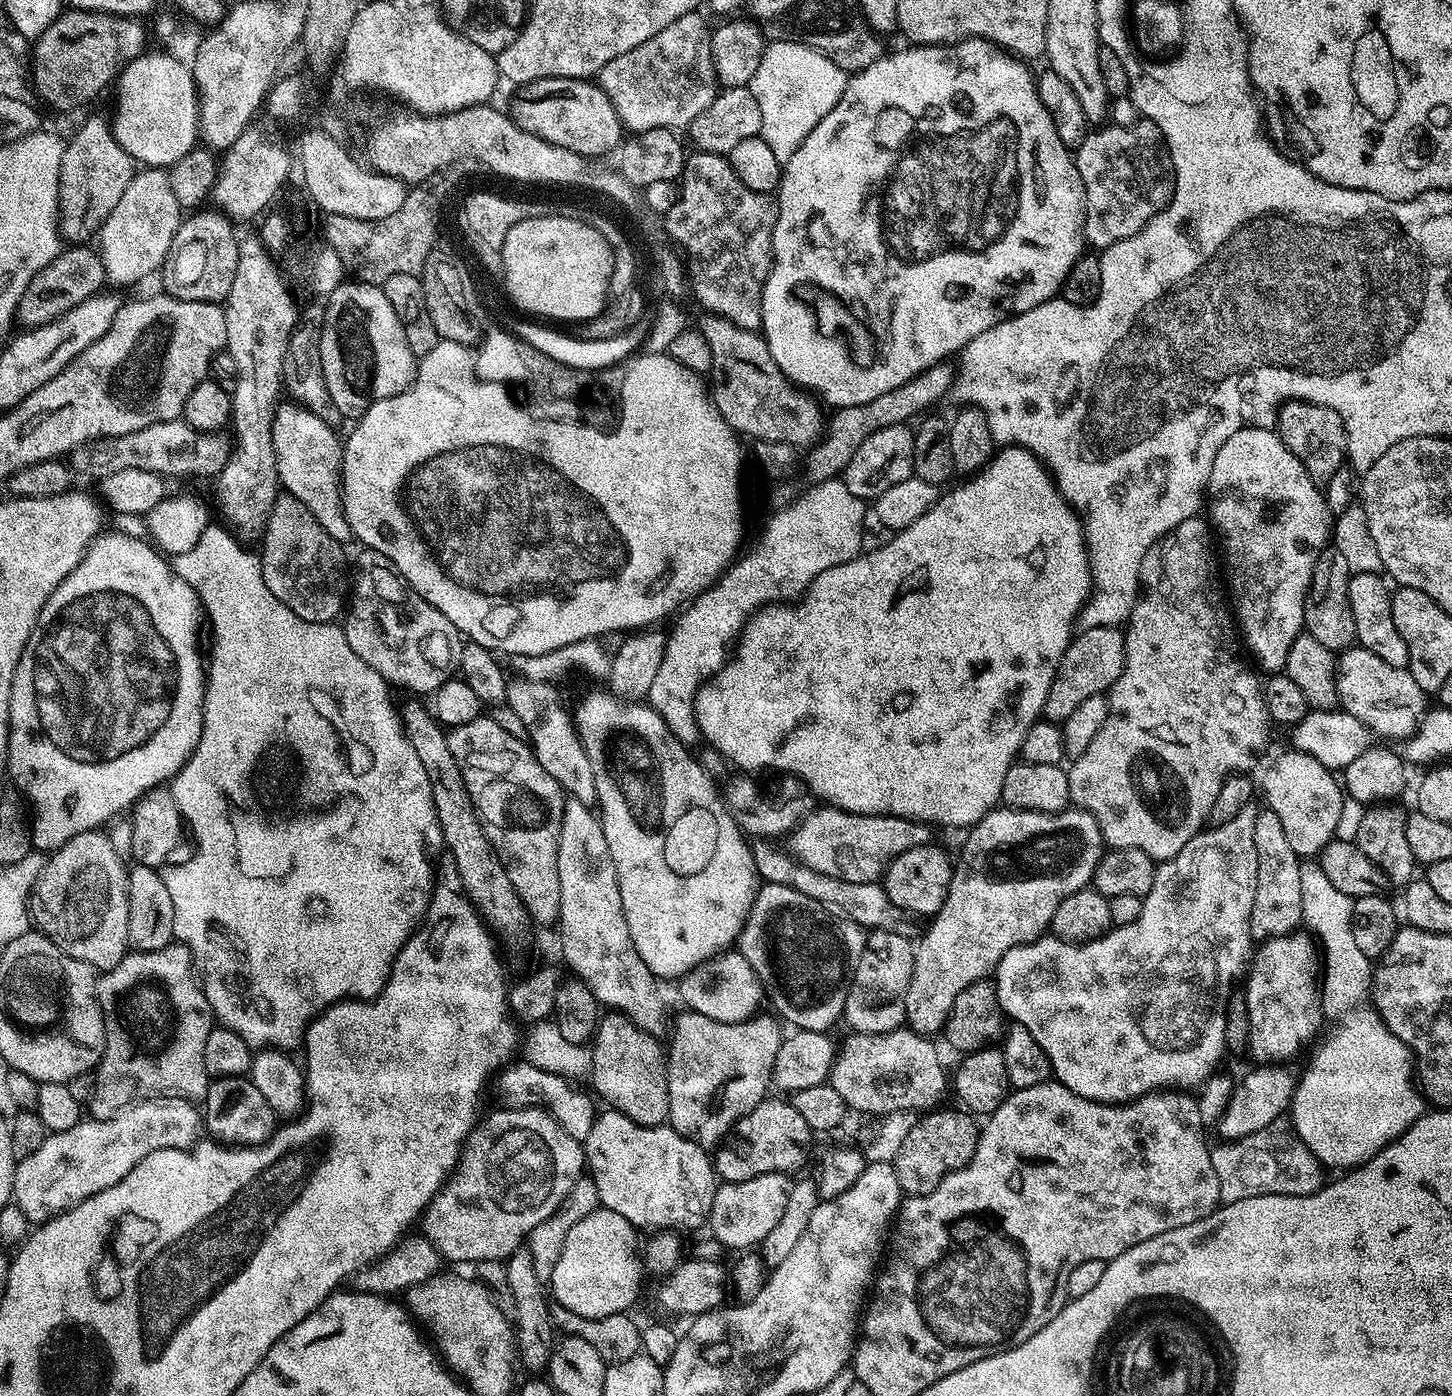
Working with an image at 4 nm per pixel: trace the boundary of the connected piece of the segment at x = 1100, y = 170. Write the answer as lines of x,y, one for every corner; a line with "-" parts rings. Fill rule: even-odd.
1140,118
1137,119
1136,124
1125,128
1115,126
1097,127
1095,130
1089,131
1088,136
1081,142
1080,147
1075,149
1074,159
1078,166
1078,174
1082,174
1082,186
1084,187
1084,239
1091,247
1093,244
1096,250
1109,248
1114,246
1114,242
1122,242
1126,238
1138,234
1142,230
1142,226
1146,226
1146,222
1150,222
1150,218
1157,216
1172,198
1172,189
1174,187
1172,162
1168,159
1168,149
1165,145
1164,137
1160,135
1158,126
1153,120

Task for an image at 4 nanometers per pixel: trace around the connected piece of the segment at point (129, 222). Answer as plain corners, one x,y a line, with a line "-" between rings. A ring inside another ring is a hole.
141,167
98,233
98,251
108,280
116,284
136,284
151,272
159,268
161,271
169,259
181,219
182,207
175,197
171,175
162,168

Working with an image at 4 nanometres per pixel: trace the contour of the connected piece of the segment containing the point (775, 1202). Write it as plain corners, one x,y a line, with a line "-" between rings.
783,1172
758,1174
758,1178
746,1178
746,1182
721,1183
717,1187
710,1215
711,1235
725,1249
755,1249
782,1219
793,1183
793,1177

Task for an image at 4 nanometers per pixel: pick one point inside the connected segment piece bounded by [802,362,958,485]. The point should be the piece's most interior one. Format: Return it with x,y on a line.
827,457

